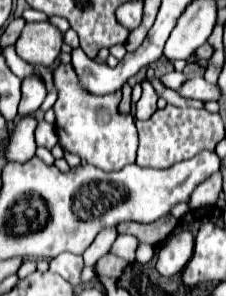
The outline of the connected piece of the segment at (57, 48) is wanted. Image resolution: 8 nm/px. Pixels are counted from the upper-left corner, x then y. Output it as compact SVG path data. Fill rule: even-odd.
M50 22L26 24L26 30L16 42L16 52L32 66L52 66L60 56L64 34Z

